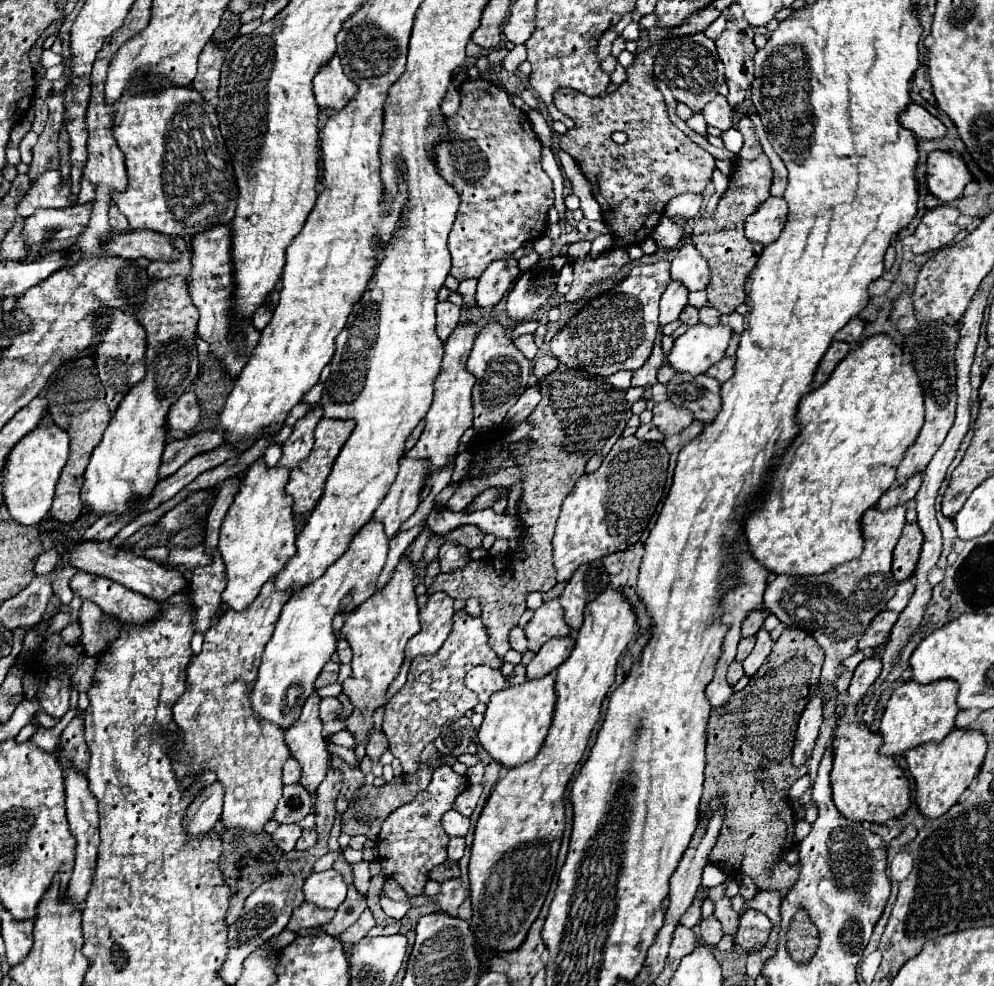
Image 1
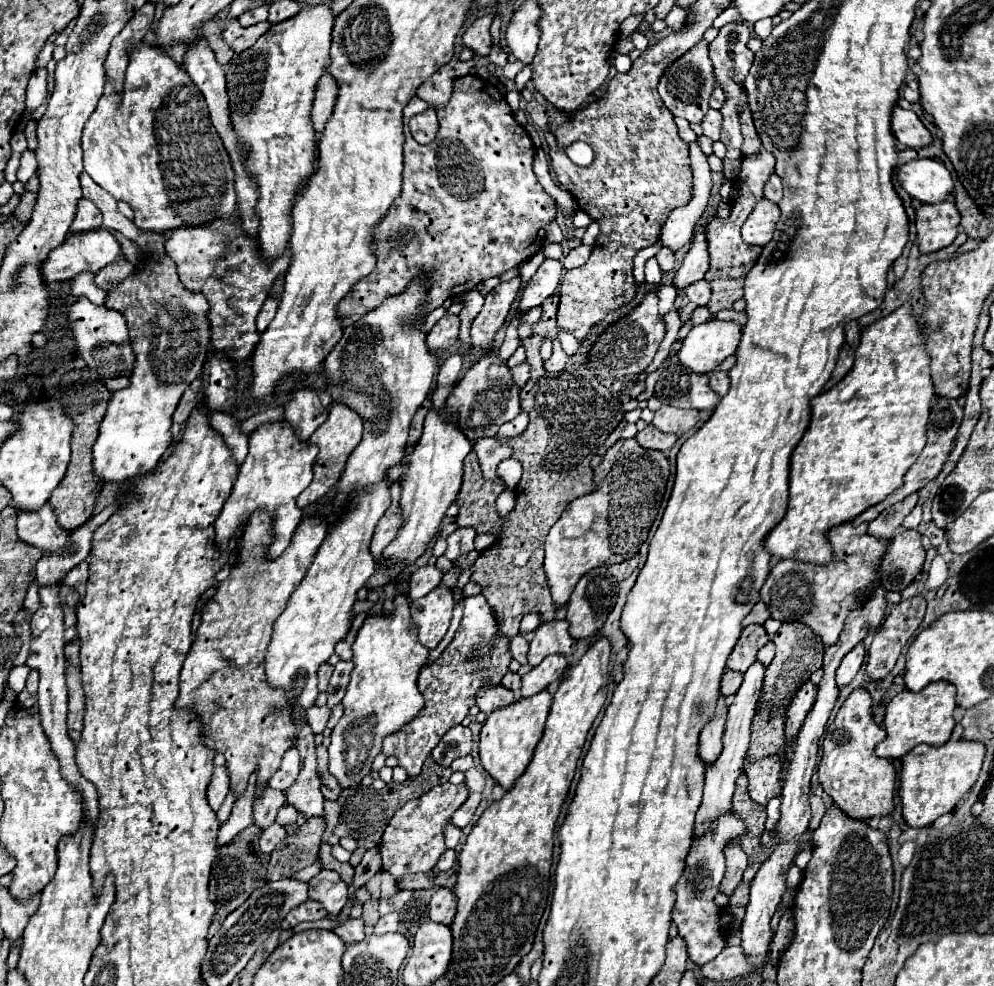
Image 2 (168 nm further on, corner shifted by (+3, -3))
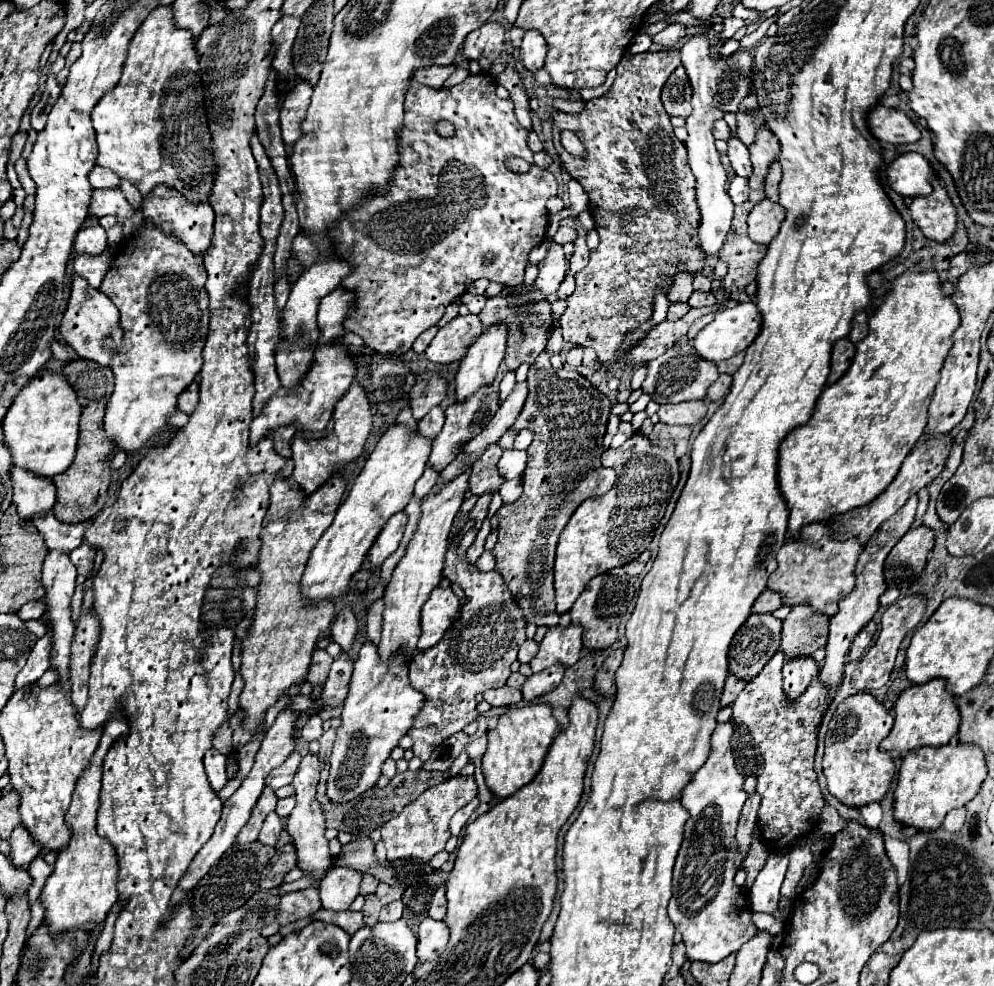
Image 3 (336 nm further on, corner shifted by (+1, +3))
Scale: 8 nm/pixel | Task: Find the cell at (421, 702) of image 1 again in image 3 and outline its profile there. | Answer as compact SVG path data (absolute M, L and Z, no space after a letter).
M458 544L448 548L444 566L450 568L450 582L462 586L466 592L466 604L460 618L452 624L452 628L458 628L458 638L450 638L448 634L448 638L442 638L436 646L418 652L410 662L410 684L426 698L424 708L408 730L408 736L414 740L412 752L422 762L430 758L438 744L476 720L476 696L506 684L518 646L526 640L526 620L514 602L514 596L502 582L502 576L498 572L478 572L476 566L468 564L466 556L456 554L456 546Z

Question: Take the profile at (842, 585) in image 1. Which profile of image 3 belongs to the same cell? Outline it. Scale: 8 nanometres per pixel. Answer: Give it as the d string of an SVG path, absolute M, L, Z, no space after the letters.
M826 524L804 526L800 542L788 540L780 548L776 556L778 568L768 578L768 588L782 596L784 606L808 604L814 612L820 612L832 618L838 612L836 604L840 602L840 598L848 596L856 584L854 568L856 568L856 560L862 554L862 550L864 546L860 544L858 538L848 538L844 542L834 540Z

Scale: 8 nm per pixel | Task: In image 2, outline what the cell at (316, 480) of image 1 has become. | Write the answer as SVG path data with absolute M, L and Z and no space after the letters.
M334 404L330 408L328 420L310 438L310 442L314 442L320 448L320 454L316 456L316 462L314 462L314 480L312 480L312 484L300 494L302 502L306 502L306 504L314 502L316 498L324 496L338 482L338 478L344 470L344 464L348 462L348 456L352 454L356 444L360 444L360 436L362 436L360 416L356 412L352 412L346 404Z

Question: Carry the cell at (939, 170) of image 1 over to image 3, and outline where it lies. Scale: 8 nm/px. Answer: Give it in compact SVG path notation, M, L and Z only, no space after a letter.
M918 152L900 154L886 170L890 186L902 196L928 196L932 192L934 168Z

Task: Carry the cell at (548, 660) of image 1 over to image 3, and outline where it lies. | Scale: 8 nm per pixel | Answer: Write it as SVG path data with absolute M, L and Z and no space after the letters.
M556 662L556 664L548 666L546 670L528 676L526 682L524 682L524 686L522 686L524 700L532 702L534 698L538 698L538 696L550 692L554 686L558 686L558 682L560 682L562 676L564 676L564 670L566 670L566 668L564 668L560 662Z

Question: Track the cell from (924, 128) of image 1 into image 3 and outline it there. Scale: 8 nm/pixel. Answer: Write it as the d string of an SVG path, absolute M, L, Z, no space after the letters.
M882 104L868 114L868 126L880 142L890 144L912 144L922 136L920 128L906 116L906 112Z

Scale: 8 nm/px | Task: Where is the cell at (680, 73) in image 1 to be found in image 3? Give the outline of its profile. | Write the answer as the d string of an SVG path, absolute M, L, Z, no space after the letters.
M678 66L662 88L662 104L670 116L690 116L692 88L684 66Z

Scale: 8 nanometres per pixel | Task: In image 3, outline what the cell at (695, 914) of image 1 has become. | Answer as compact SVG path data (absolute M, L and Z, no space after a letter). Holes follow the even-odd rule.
M730 722L716 726L710 736L708 760L682 792L682 806L690 812L690 818L684 826L684 842L676 858L672 898L668 904L668 916L682 932L688 958L710 964L720 962L722 952L738 952L746 938L758 932L750 920L746 894L734 884L734 874L742 868L742 856L736 850L734 834L748 794L742 788L744 776L738 774L734 764L730 748L732 734L734 726ZM690 902L704 902L704 906L694 910Z

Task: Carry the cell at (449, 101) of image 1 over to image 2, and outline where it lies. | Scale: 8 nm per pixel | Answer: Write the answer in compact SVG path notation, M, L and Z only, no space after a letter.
M446 64L444 68L440 68L440 72L436 72L434 76L430 76L416 92L418 98L426 100L428 104L440 106L446 104L452 96L452 84L454 84L454 68L450 64Z

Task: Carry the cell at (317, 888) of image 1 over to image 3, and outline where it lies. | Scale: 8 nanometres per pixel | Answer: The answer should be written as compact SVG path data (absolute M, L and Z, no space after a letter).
M332 866L318 884L322 908L328 910L348 910L358 896L362 874L352 868Z

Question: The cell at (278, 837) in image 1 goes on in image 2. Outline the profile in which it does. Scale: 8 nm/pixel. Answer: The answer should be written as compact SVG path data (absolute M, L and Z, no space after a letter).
M274 822L272 826L264 828L262 834L260 834L260 850L262 850L264 854L270 854L284 838L286 838L286 830L284 830L280 824Z

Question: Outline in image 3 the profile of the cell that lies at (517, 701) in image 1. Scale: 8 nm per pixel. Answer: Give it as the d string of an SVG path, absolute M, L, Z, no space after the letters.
M528 704L524 708L514 706L506 714L502 714L498 718L498 726L492 732L488 732L488 748L486 748L484 756L482 756L482 770L484 770L486 784L492 790L492 794L496 794L498 798L508 798L518 788L528 784L538 774L538 770L542 766L542 760L544 760L556 732L558 732L558 722L552 716L552 708L546 706L546 704Z

